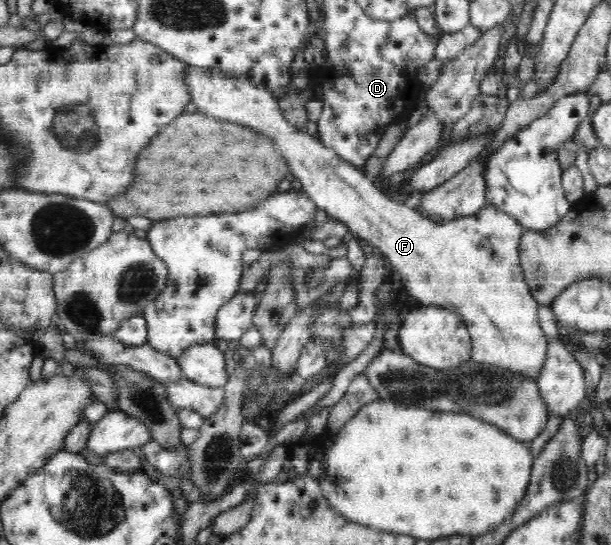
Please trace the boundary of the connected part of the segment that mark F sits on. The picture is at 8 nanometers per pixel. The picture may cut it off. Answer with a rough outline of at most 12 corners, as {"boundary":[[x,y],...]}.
{"boundary":[[187,65],[199,113],[271,136],[318,210],[425,306],[471,359],[537,380],[540,305],[515,217],[434,223],[397,203],[272,92]]}

